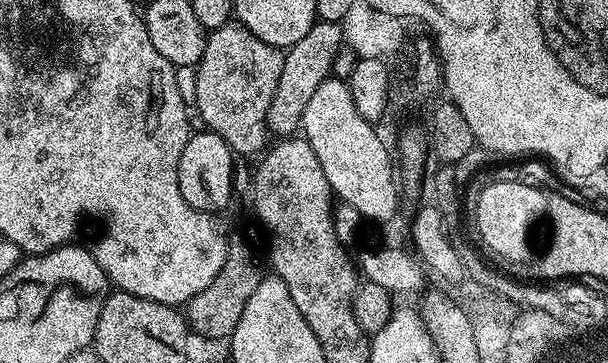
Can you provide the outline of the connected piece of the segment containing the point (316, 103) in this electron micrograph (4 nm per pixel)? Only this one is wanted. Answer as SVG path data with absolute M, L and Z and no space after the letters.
M329 76L314 92L310 104L306 104L302 134L314 148L333 195L343 205L353 206L361 219L388 222L396 214L398 178L396 182L392 175L393 155L388 155L376 129L354 108L354 96L350 96L347 81L335 76Z

